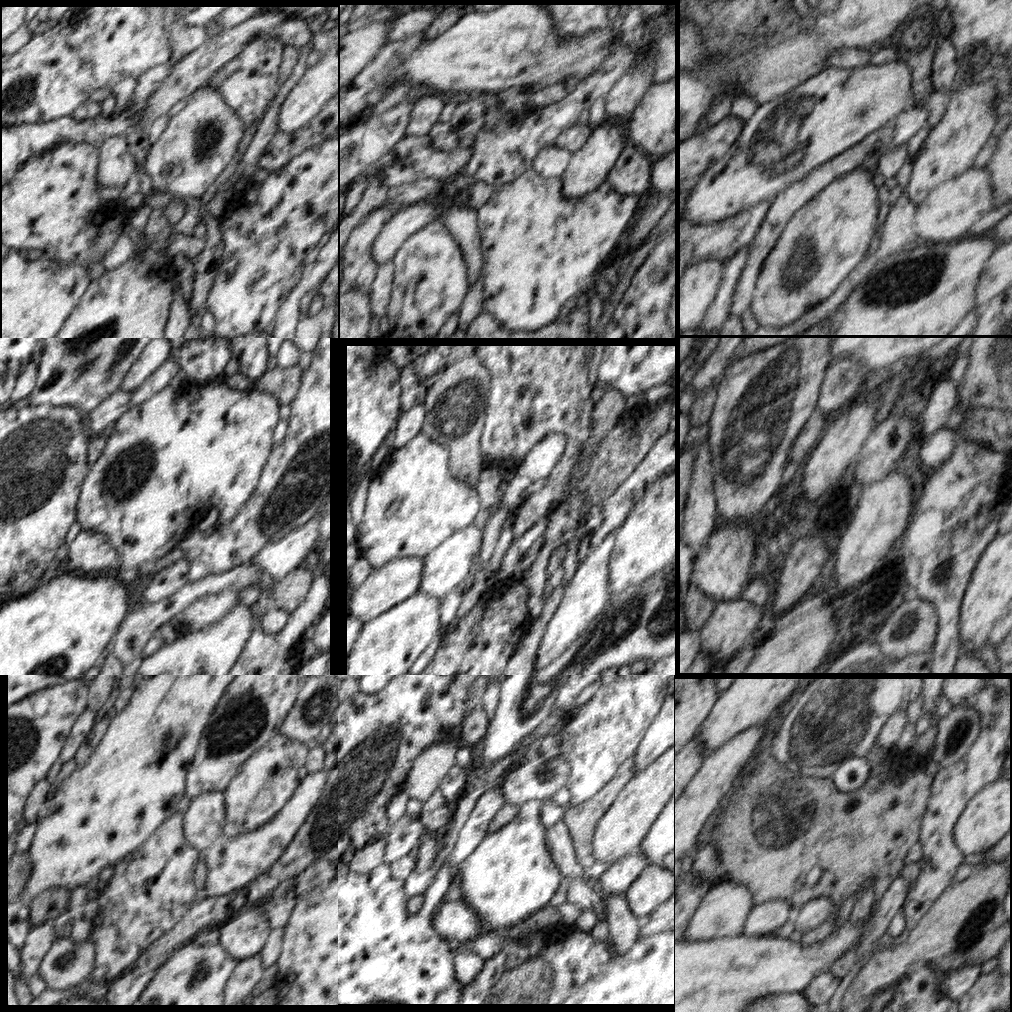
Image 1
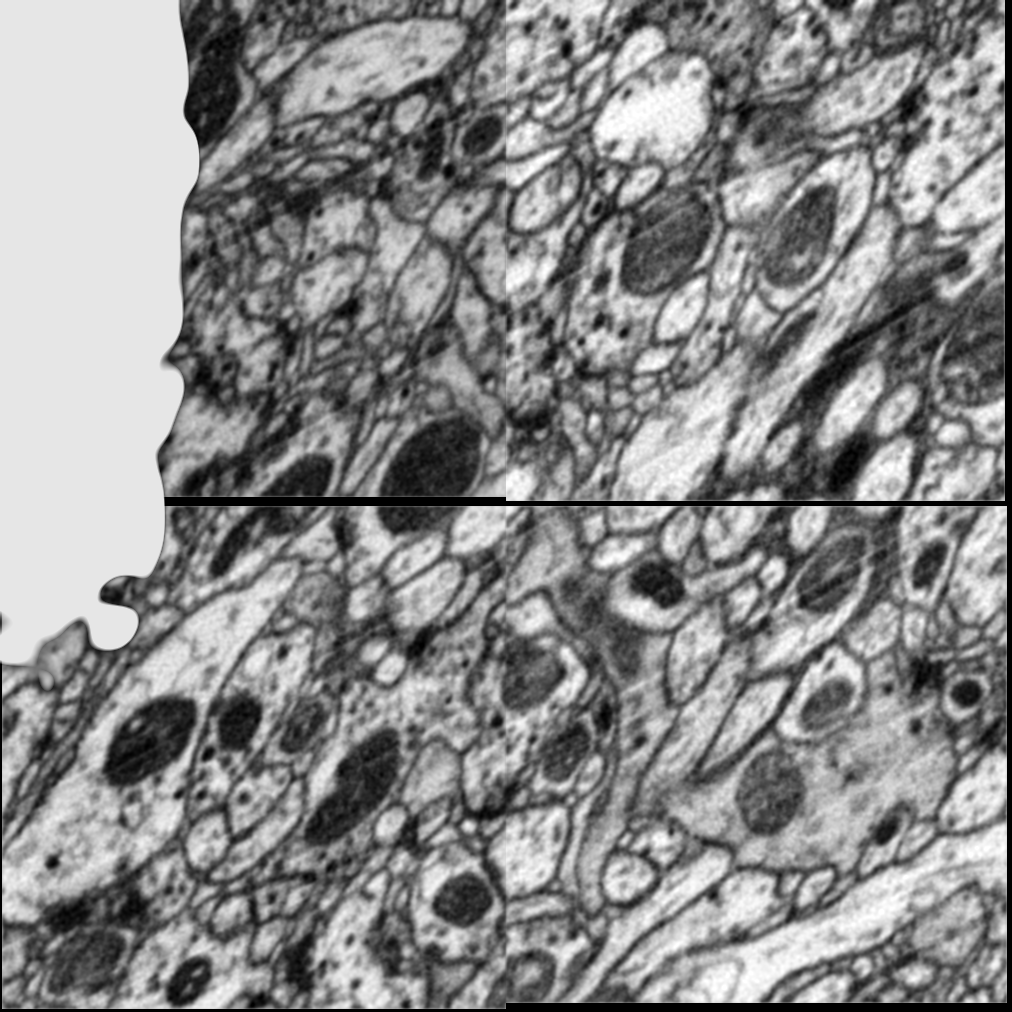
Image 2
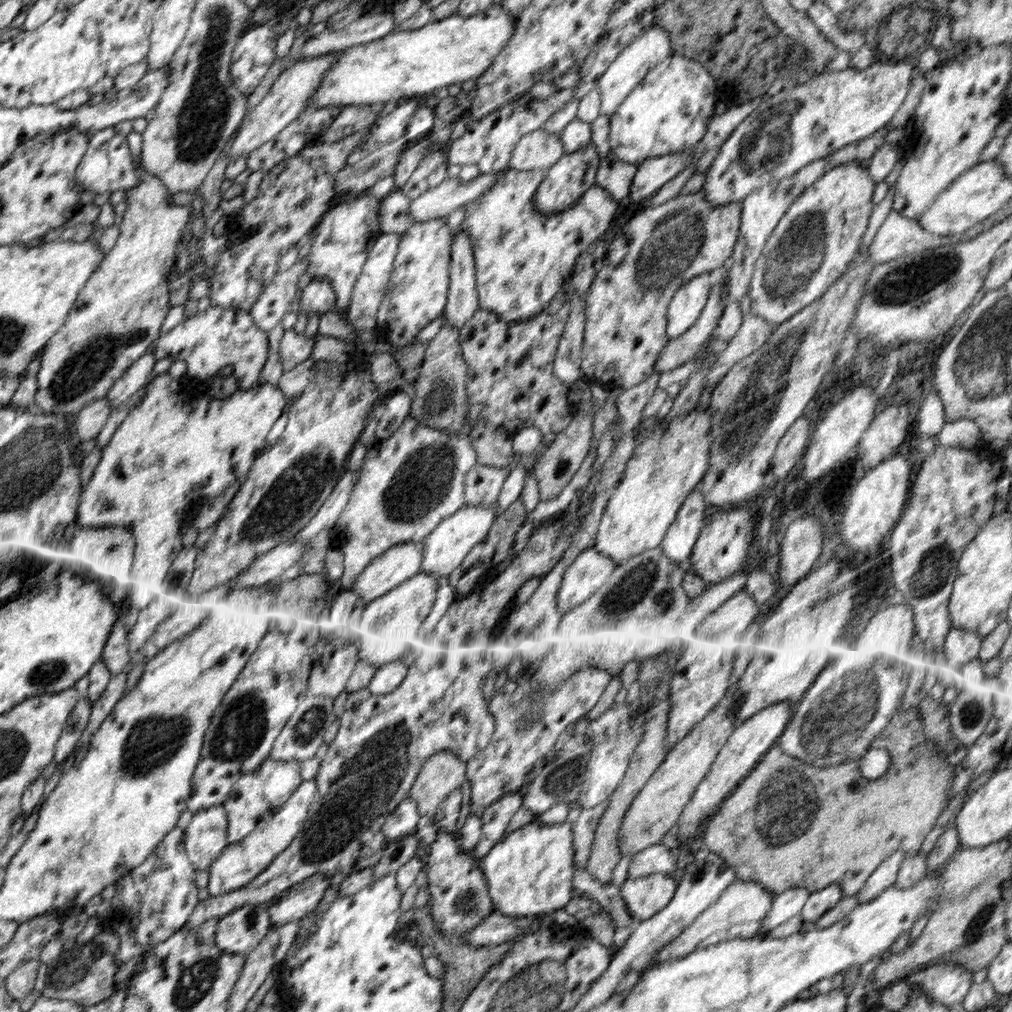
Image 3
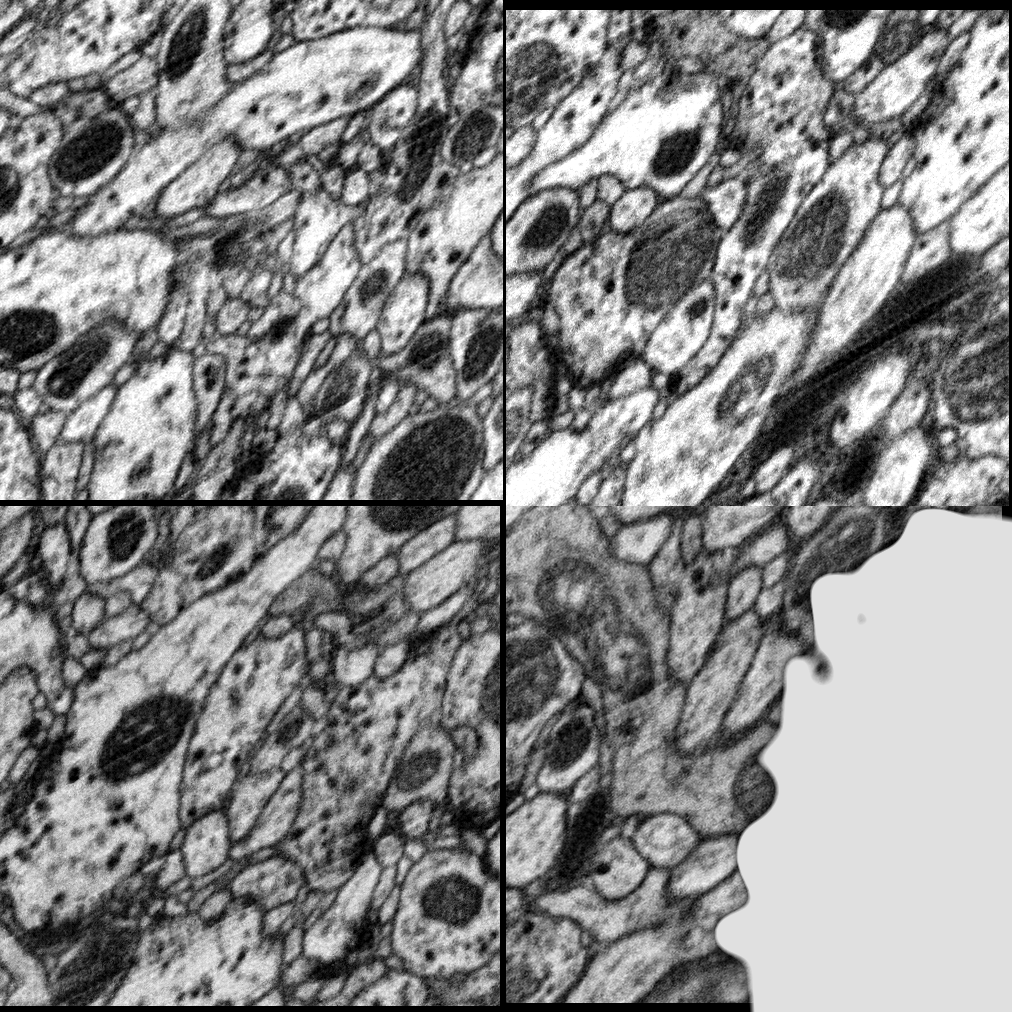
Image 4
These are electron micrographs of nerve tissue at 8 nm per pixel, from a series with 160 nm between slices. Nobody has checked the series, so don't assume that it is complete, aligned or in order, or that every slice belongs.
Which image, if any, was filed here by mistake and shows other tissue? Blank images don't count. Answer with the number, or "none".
none

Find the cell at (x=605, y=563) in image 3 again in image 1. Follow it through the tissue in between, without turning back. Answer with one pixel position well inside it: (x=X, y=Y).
(x=588, y=596)

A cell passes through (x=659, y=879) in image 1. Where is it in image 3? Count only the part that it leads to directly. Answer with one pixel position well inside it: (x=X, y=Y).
(x=644, y=898)

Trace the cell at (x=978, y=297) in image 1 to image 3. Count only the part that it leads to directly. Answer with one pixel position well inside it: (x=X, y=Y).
(x=1008, y=258)

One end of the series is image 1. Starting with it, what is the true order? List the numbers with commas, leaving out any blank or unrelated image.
1, 3, 2, 4

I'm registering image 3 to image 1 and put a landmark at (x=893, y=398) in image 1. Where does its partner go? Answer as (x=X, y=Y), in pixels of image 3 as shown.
(x=883, y=399)

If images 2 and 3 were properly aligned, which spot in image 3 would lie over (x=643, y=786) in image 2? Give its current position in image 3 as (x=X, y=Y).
(x=654, y=796)

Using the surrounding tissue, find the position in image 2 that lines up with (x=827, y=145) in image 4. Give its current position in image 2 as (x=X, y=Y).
(x=823, y=130)

